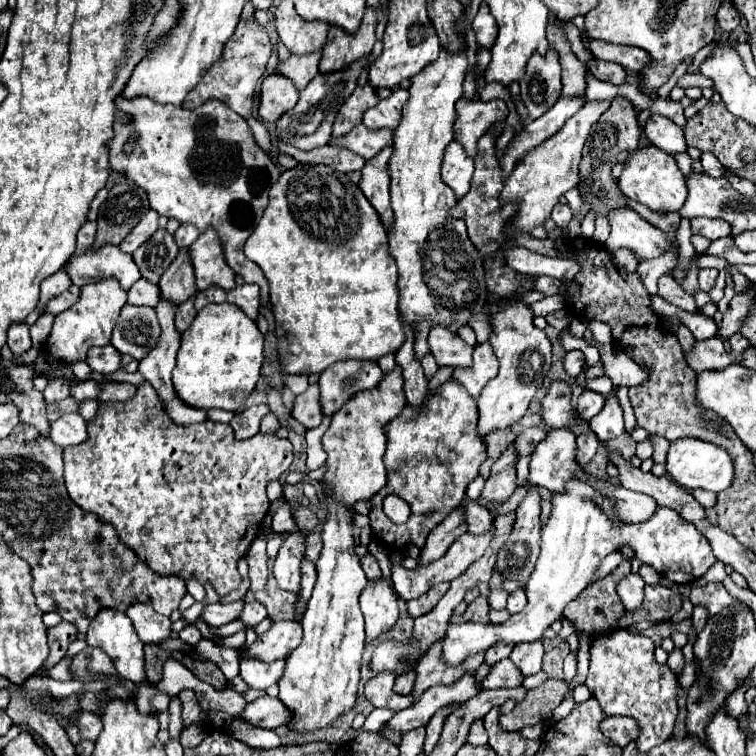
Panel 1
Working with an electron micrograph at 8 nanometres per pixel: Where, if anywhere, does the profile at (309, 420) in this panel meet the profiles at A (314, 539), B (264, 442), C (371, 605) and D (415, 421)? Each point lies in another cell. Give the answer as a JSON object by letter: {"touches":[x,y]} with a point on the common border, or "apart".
{"A":"apart","B":"apart","C":"apart","D":"apart"}

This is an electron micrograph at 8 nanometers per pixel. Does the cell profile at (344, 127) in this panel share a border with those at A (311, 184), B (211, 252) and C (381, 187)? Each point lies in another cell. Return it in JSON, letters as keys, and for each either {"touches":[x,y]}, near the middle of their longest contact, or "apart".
{"A":"apart","B":"apart","C":"apart"}

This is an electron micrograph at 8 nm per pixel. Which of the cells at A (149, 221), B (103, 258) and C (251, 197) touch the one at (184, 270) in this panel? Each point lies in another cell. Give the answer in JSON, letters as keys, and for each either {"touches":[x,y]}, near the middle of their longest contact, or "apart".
{"A":"apart","B":"apart","C":"apart"}

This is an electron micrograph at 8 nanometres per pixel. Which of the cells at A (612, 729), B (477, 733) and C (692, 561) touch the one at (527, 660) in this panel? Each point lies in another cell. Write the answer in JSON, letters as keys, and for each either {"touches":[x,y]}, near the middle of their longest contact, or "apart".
{"A":"apart","B":"apart","C":{"touches":[526,641]}}

